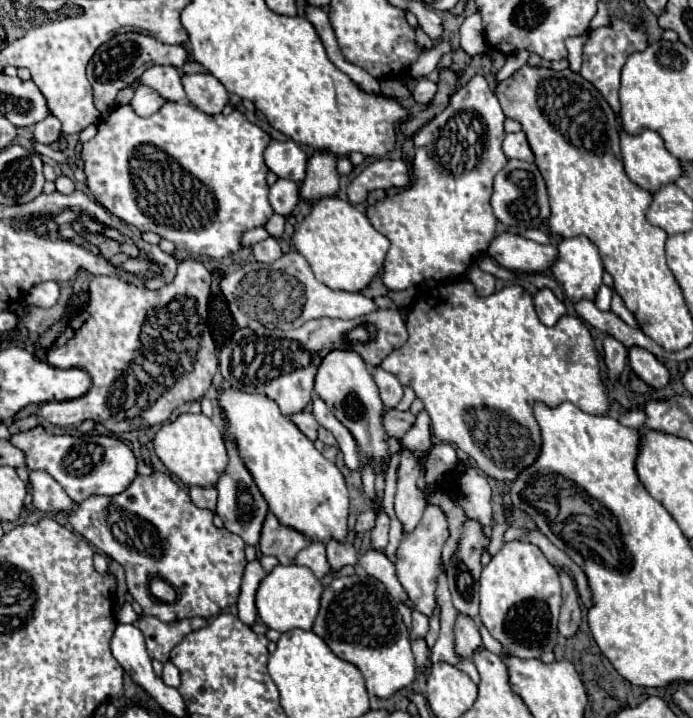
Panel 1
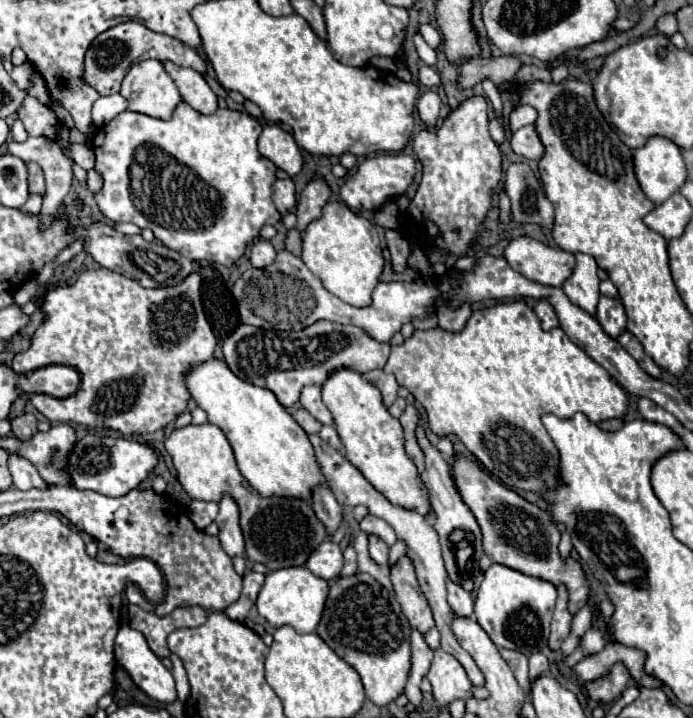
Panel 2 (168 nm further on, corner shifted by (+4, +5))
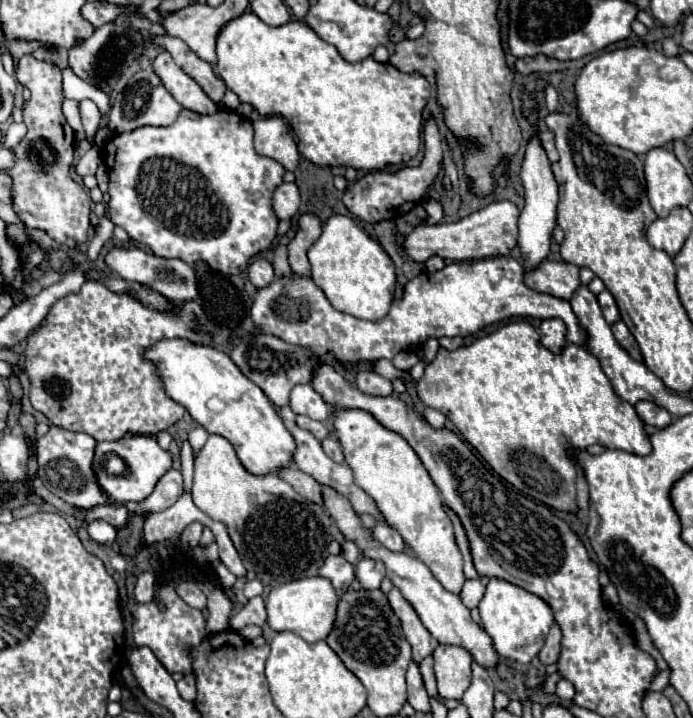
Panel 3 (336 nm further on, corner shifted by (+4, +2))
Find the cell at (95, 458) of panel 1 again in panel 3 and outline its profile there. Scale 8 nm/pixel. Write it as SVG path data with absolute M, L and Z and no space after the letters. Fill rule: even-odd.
M124 436L116 442L98 442L96 456L94 456L94 472L102 486L102 490L114 500L114 502L140 502L146 496L152 494L156 482L172 468L172 456L168 450L162 450L154 436ZM110 456L118 456L122 460L122 470L112 472L108 468Z

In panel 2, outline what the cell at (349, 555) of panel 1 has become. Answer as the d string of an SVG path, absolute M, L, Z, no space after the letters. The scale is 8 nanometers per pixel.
M320 485L312 491L312 507L316 511L316 517L324 523L328 535L334 535L340 521L342 521L342 507L336 503L336 497L328 487Z

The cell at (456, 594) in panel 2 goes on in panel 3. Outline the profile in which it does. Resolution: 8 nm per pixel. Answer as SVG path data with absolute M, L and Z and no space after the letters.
M336 410L334 428L356 484L376 502L386 524L406 540L412 554L432 570L446 590L460 594L466 578L462 574L462 554L454 540L452 520L444 510L440 490L412 446L364 410Z

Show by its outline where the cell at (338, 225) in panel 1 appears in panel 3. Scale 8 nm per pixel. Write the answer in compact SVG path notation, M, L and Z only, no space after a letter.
M340 214L330 216L320 238L308 250L308 260L312 264L312 280L336 310L372 322L388 314L396 288L394 262L378 242L354 224L352 218Z

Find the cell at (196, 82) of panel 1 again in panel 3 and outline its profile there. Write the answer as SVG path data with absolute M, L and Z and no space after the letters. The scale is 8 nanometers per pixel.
M160 52L154 60L154 72L162 80L164 88L186 108L198 114L214 114L218 106L204 94L204 90L182 70L174 64L168 52Z

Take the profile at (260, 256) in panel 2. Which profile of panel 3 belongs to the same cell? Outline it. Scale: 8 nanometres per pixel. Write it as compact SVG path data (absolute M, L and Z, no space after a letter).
M264 258L260 260L254 260L248 268L248 276L250 276L250 282L256 286L256 288L264 288L268 286L272 280L274 280L274 270L272 270L272 264Z

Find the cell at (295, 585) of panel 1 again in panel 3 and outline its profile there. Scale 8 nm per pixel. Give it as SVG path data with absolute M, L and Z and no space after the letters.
M312 576L312 578L294 580L294 582L276 586L270 592L270 596L266 600L268 624L276 632L290 630L290 632L298 634L300 638L304 638L306 642L314 644L318 640L324 640L330 634L334 620L336 620L336 602L338 602L338 594L326 578Z

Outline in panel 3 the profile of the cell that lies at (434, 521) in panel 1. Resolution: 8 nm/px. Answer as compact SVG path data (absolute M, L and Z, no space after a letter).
M392 588L390 594L388 594L388 602L390 602L394 614L400 618L402 630L404 630L404 634L406 634L410 646L412 646L412 660L416 664L420 664L438 646L436 638L432 638L432 634L424 628L424 624L420 622L418 614L414 612L414 608L402 598L400 590Z

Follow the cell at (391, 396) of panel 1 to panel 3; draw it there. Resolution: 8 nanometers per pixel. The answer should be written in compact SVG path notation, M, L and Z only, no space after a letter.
M360 368L356 374L356 386L368 394L368 396L390 396L392 394L392 382L376 372Z

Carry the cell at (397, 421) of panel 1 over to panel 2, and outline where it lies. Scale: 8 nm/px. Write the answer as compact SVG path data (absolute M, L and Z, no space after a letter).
M422 425L416 427L416 441L424 453L424 459L426 459L426 471L422 473L422 481L430 493L432 509L436 511L434 527L440 535L440 545L442 545L442 555L444 555L448 577L454 583L460 583L460 587L464 587L468 593L472 593L474 577L478 575L478 569L480 569L478 563L484 553L480 525L476 523L476 517L472 515L472 511L468 511L468 505L460 499L460 491L456 491L456 481L452 479L452 469L450 469L448 461L444 459L444 455L436 447L430 445Z

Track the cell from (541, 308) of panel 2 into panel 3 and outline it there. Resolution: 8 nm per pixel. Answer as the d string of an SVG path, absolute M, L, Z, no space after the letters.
M558 318L544 320L540 326L540 336L542 336L542 344L554 354L560 354L560 350L566 346L566 326Z

